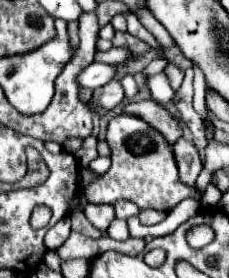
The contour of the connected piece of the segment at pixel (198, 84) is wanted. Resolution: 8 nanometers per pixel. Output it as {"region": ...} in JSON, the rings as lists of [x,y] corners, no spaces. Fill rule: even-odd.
{"region":[[[195,64],[193,65],[194,70],[194,97],[193,97],[193,106],[199,115],[201,116],[202,121],[209,120],[207,107],[205,103],[206,95],[206,84],[203,72],[200,68],[197,68]]]}

